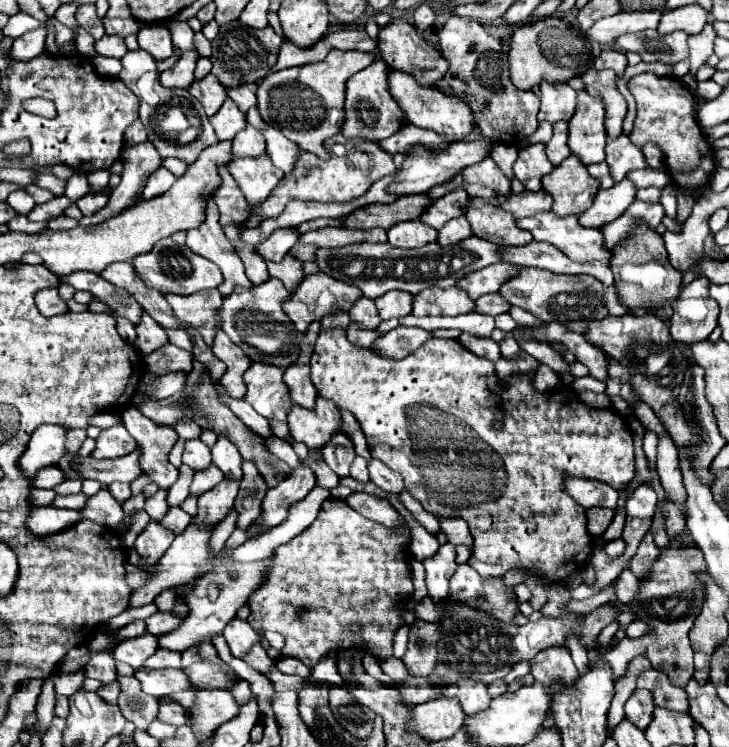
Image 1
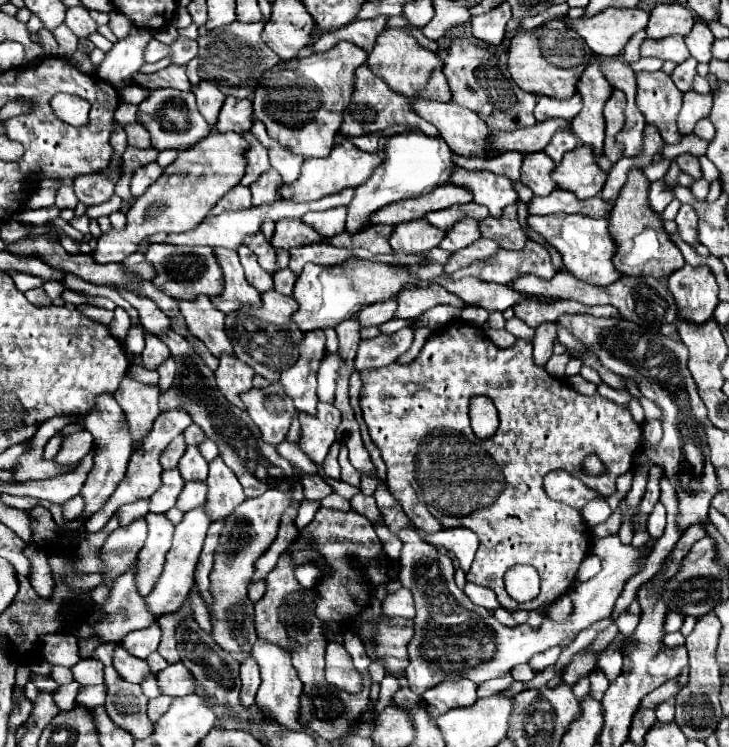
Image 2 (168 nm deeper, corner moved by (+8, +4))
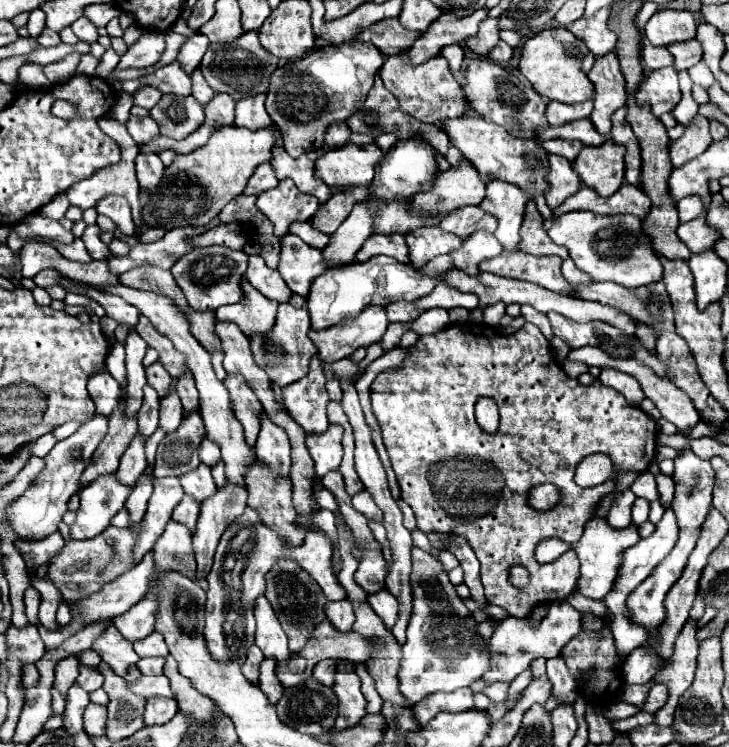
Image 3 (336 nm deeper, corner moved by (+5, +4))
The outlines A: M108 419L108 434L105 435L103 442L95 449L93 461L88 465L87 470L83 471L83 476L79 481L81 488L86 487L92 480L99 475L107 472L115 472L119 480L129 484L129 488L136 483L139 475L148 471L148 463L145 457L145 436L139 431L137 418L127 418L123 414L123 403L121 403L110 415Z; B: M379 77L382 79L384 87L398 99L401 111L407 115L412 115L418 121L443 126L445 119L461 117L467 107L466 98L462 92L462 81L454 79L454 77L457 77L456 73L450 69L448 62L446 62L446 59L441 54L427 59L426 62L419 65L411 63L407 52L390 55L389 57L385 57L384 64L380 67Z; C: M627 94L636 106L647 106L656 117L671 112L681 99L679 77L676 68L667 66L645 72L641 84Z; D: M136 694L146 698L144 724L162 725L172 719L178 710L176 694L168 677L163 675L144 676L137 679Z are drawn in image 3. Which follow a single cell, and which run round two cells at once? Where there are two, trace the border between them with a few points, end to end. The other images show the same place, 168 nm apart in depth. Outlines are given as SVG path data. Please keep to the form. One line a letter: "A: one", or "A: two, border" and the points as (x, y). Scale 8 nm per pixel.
A: two, border (138, 429), (124, 448), (116, 471)
B: one
C: one
D: two, border (147, 700), (151, 696), (157, 695), (175, 700)

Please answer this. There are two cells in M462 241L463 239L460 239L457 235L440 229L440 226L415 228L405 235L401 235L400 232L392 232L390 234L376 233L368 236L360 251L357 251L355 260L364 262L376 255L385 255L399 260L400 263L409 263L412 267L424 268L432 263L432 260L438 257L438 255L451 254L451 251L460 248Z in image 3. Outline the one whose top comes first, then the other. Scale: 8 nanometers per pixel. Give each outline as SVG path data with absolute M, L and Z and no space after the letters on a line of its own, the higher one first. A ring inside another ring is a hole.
M440 226L415 228L403 236L409 250L409 264L417 268L429 265L438 255L451 254L463 241Z
M400 232L369 235L360 251L357 251L355 260L364 262L376 255L385 255L399 260L400 263L409 263L409 250Z

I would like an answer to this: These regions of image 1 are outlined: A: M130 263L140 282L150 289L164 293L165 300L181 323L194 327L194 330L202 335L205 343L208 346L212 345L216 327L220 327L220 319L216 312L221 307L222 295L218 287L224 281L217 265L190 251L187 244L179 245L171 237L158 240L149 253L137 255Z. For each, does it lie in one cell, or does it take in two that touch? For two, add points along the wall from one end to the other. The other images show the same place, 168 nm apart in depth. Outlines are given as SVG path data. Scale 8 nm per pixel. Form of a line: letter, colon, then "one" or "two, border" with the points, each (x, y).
A: two, border (217, 288), (205, 288), (188, 295), (176, 294), (174, 292), (166, 292), (164, 294)

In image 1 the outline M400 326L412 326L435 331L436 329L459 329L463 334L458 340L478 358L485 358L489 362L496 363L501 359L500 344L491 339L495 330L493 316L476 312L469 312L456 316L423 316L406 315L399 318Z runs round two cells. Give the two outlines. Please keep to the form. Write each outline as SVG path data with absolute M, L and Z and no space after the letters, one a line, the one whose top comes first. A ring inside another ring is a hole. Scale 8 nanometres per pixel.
M469 312L456 316L423 316L406 315L399 318L400 326L412 326L435 331L436 329L459 329L463 333L470 333L477 338L491 338L495 330L493 316L476 312Z
M463 333L458 338L463 347L467 348L478 358L485 358L489 362L496 363L501 359L500 344L495 343L491 338L477 338L470 333Z

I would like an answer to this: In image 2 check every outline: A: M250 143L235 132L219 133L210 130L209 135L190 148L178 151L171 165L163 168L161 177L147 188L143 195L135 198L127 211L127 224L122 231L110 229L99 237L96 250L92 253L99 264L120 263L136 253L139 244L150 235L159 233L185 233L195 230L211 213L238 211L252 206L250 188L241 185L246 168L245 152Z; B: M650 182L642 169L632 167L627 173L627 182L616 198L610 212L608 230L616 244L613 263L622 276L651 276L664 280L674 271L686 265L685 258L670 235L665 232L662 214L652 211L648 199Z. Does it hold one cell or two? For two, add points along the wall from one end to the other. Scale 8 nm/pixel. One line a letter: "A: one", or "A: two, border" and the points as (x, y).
A: two, border (240, 184), (233, 186), (212, 207), (211, 212)
B: one

